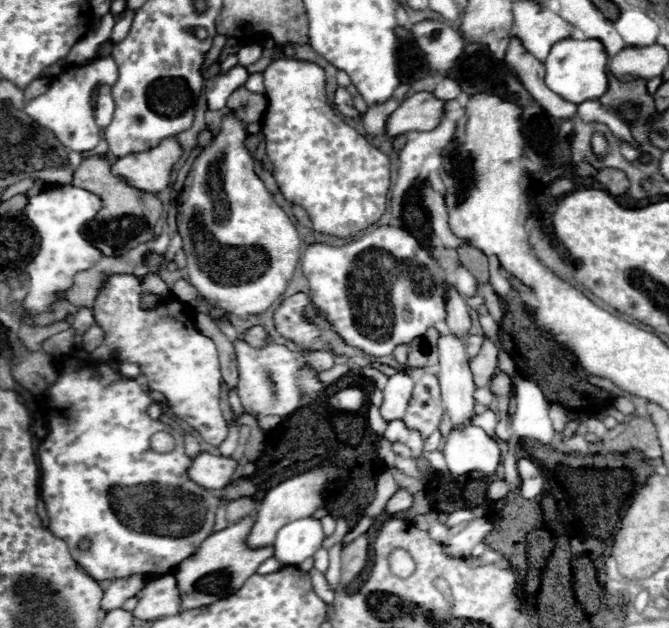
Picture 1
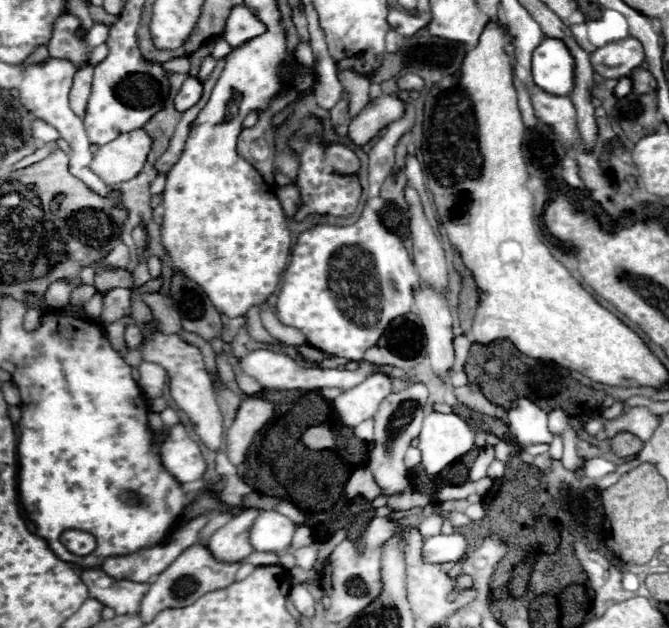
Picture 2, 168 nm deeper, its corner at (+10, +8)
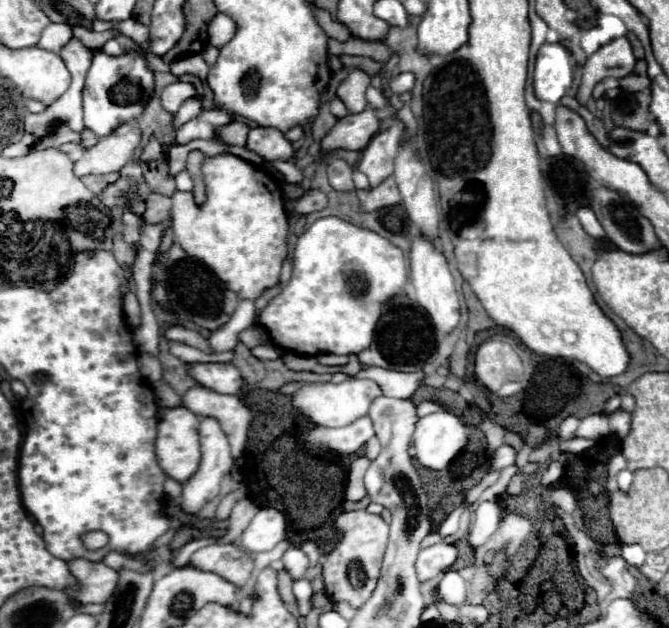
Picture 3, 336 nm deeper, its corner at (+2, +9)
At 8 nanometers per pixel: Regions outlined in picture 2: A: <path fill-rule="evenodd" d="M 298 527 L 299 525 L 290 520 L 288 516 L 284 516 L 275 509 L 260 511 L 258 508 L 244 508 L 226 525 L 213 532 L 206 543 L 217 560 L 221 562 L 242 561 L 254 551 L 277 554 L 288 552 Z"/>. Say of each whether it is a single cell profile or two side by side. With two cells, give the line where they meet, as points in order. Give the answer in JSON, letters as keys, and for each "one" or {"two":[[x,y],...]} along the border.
{"A":{"two":[[261,511],[253,521],[249,533],[250,545],[255,550]]}}

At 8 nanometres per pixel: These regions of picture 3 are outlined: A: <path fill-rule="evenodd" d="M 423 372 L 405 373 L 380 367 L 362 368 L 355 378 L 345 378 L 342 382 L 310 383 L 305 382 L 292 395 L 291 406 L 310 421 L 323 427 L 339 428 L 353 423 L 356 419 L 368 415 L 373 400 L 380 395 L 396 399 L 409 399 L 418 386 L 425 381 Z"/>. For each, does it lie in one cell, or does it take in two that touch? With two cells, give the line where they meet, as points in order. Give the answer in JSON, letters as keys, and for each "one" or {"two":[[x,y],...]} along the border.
{"A":{"two":[[356,377],[365,377],[373,380],[380,388],[382,394]]}}

